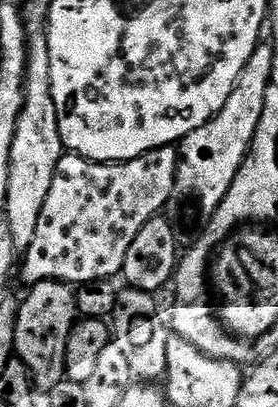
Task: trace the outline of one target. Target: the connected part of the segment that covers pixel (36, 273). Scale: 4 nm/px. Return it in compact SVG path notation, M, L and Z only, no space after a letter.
M173 145L153 149L131 161L113 163L90 161L79 153L63 152L56 175L52 175L48 199L44 199L44 211L40 211L36 236L24 250L26 262L21 262L20 275L22 271L27 286L39 285L41 281L62 281L71 287L83 287L117 278L124 267L124 258L128 256L128 247L132 247L136 235L140 235L140 227L144 227L148 219L159 216L165 210L162 208L172 201L178 156L179 150Z

